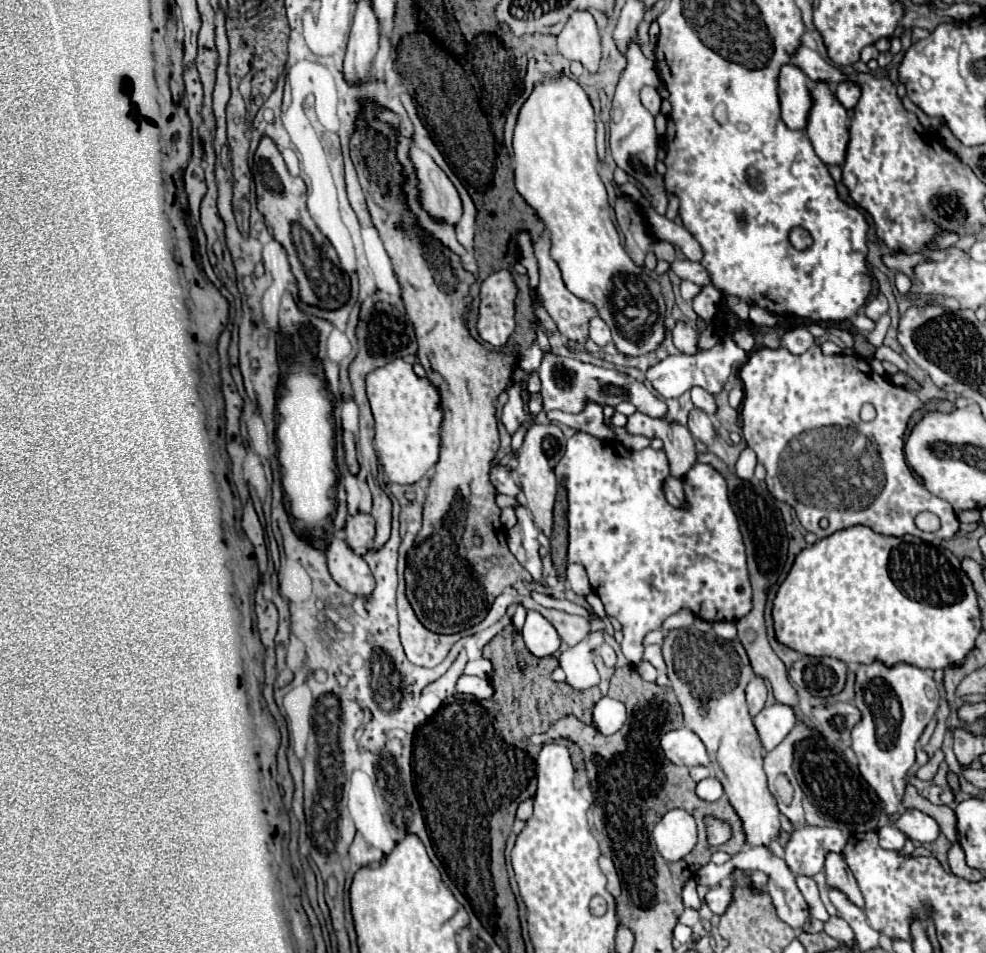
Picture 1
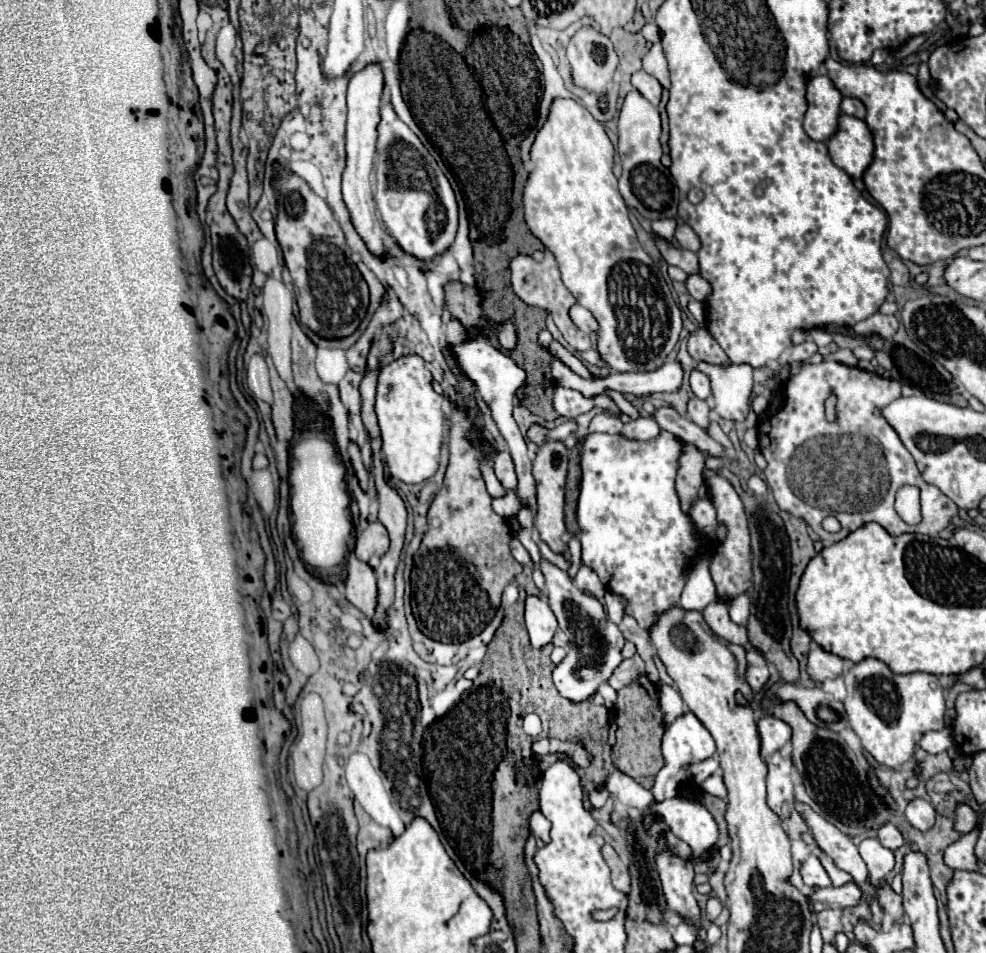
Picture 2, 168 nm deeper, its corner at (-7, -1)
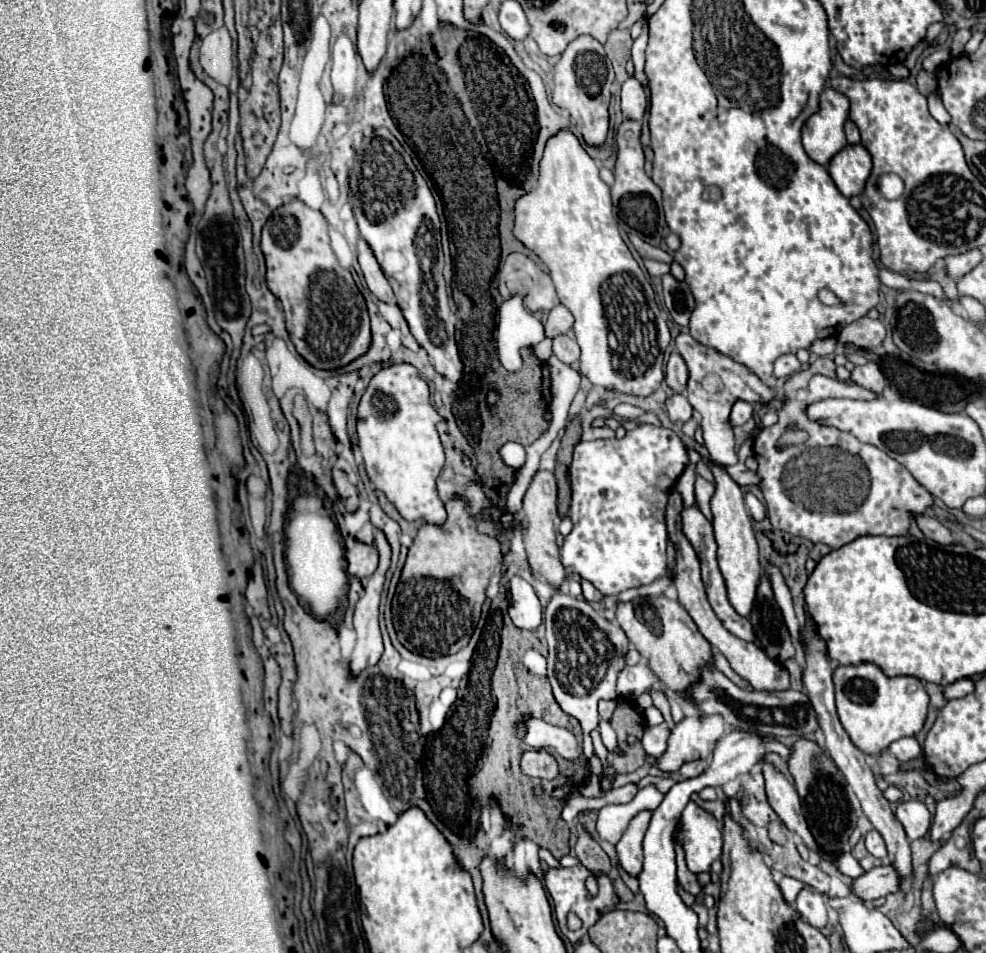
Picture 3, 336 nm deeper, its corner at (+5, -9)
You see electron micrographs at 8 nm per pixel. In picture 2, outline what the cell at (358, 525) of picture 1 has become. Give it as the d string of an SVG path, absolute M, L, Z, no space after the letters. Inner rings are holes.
M374 522L374 524L368 524L368 528L358 536L354 554L358 560L368 562L372 556L378 556L378 558L384 556L388 552L388 546L390 546L388 532L380 522Z

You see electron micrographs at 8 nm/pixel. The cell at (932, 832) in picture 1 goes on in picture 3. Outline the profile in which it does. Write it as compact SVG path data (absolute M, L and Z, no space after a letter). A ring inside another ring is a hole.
M908 800L908 802L898 804L896 818L904 826L906 836L910 840L922 838L930 830L930 822L932 822L928 808L924 806L924 802L918 802L918 800Z

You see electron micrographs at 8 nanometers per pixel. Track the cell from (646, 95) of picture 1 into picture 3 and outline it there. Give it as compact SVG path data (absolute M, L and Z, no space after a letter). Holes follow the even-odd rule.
M630 76L624 84L622 84L622 112L624 118L632 118L632 120L642 120L644 112L648 106L648 98L646 92L642 88L642 84Z

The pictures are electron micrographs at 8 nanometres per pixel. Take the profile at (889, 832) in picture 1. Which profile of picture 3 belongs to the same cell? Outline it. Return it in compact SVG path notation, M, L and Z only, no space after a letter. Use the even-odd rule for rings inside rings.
M870 830L866 834L866 850L874 856L874 858L886 858L886 846L884 846L884 840L880 836L878 830Z

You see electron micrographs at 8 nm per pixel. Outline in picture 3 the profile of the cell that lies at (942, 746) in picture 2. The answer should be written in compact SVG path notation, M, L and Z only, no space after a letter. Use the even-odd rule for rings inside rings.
M900 738L896 742L890 744L890 752L900 760L900 762L908 762L908 760L914 760L914 758L922 758L924 752L918 744L916 738Z

